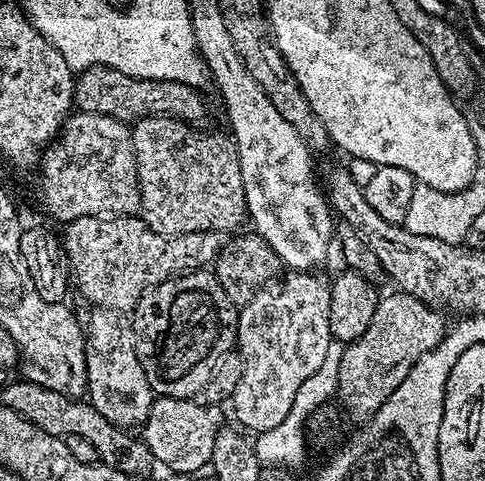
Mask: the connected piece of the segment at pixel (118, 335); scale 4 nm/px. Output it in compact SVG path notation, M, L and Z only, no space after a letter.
M98 307L90 310L85 332L85 381L88 402L107 421L122 429L140 428L153 408L155 393L135 353L135 333L130 316L123 311Z

